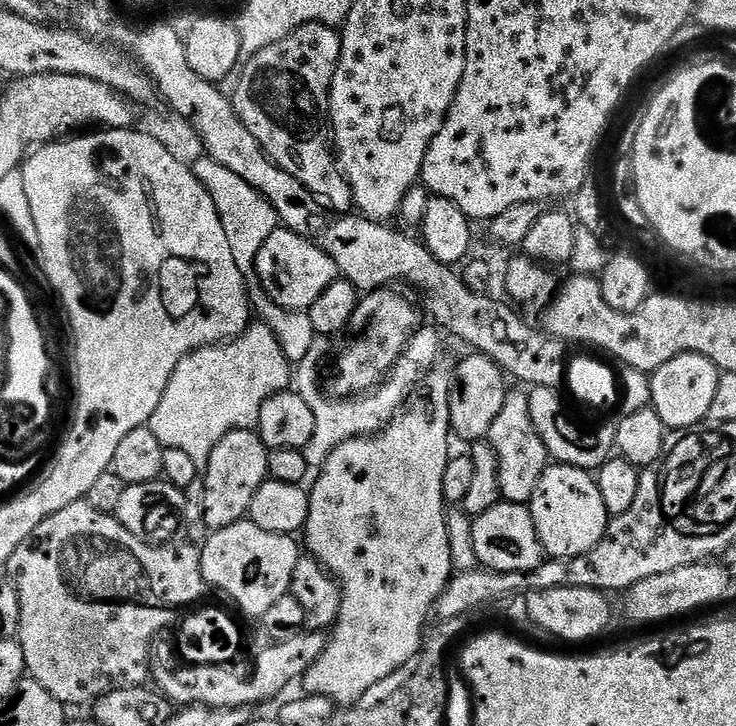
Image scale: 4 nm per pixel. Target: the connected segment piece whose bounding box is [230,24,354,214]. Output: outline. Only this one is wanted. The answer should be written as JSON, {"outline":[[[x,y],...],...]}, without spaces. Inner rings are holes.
{"outline":[[[304,24],[286,38],[243,61],[238,72],[240,81],[236,84],[236,93],[233,91],[230,99],[242,126],[254,134],[262,150],[279,168],[286,170],[286,174],[294,174],[294,178],[298,178],[298,182],[302,182],[302,186],[306,186],[321,205],[329,204],[336,214],[348,214],[354,208],[352,191],[336,162],[328,123],[328,95],[339,61],[340,32],[327,24]]]}

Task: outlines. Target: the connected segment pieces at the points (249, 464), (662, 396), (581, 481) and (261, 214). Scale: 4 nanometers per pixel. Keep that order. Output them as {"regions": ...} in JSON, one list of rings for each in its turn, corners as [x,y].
{"regions":[[[[247,428],[234,430],[214,446],[214,454],[210,454],[210,462],[202,470],[202,514],[206,526],[210,530],[234,526],[247,517],[250,502],[254,502],[254,494],[268,479],[268,454],[270,449],[264,445],[259,431]]],[[[693,352],[670,358],[670,362],[651,373],[651,408],[658,414],[658,418],[662,418],[665,429],[687,430],[703,425],[708,420],[714,393],[718,391],[720,374],[720,367],[713,360]]],[[[549,463],[542,478],[538,478],[538,487],[534,490],[530,507],[534,530],[538,530],[545,557],[554,560],[578,558],[594,550],[608,529],[610,517],[602,502],[602,493],[596,485],[595,475],[586,468]]],[[[201,155],[200,160],[191,161],[192,173],[206,186],[210,198],[214,198],[214,206],[222,218],[222,230],[226,230],[226,238],[230,241],[230,251],[234,257],[234,263],[244,279],[244,285],[249,294],[255,293],[260,287],[260,279],[256,276],[256,259],[258,250],[266,243],[266,238],[274,234],[276,228],[281,227],[278,214],[254,186],[249,186],[238,174],[230,174],[226,166],[218,166],[209,156]]]]}

